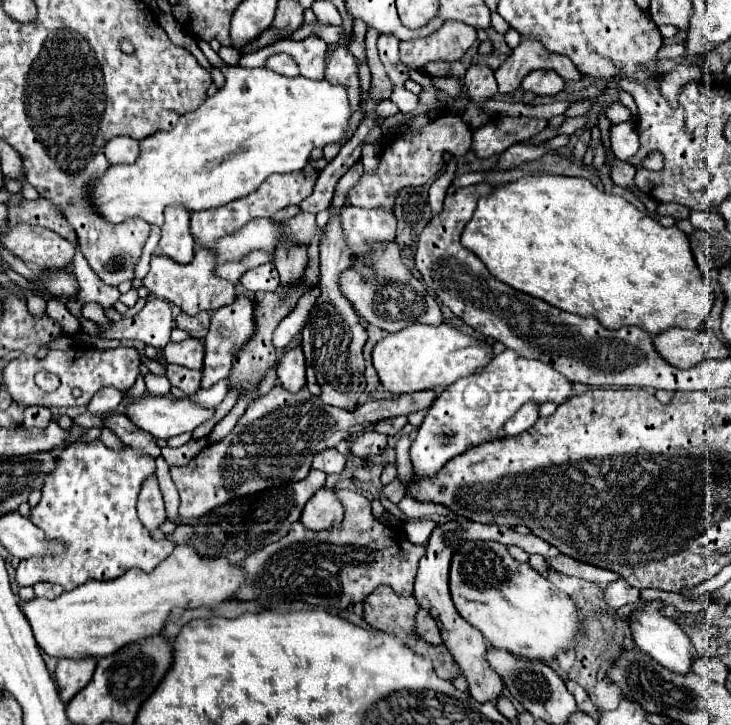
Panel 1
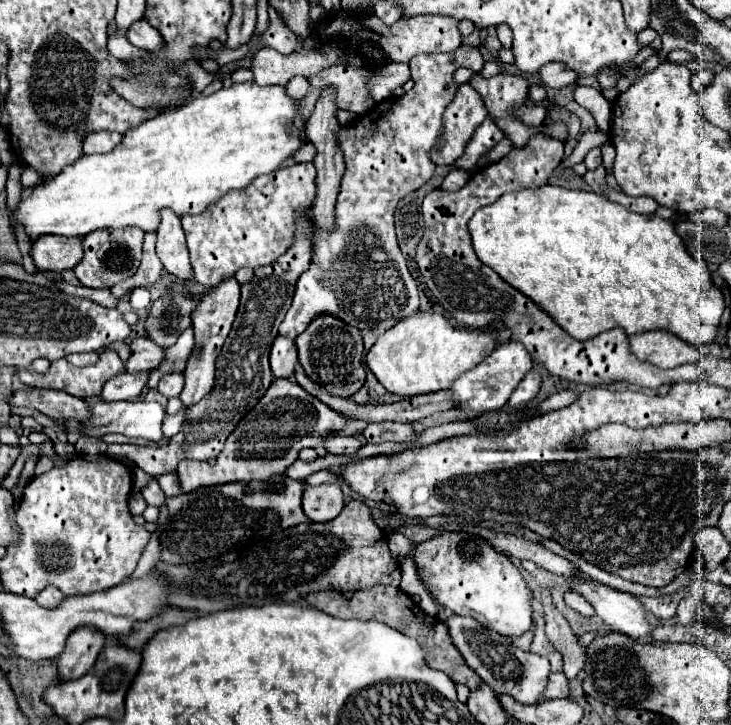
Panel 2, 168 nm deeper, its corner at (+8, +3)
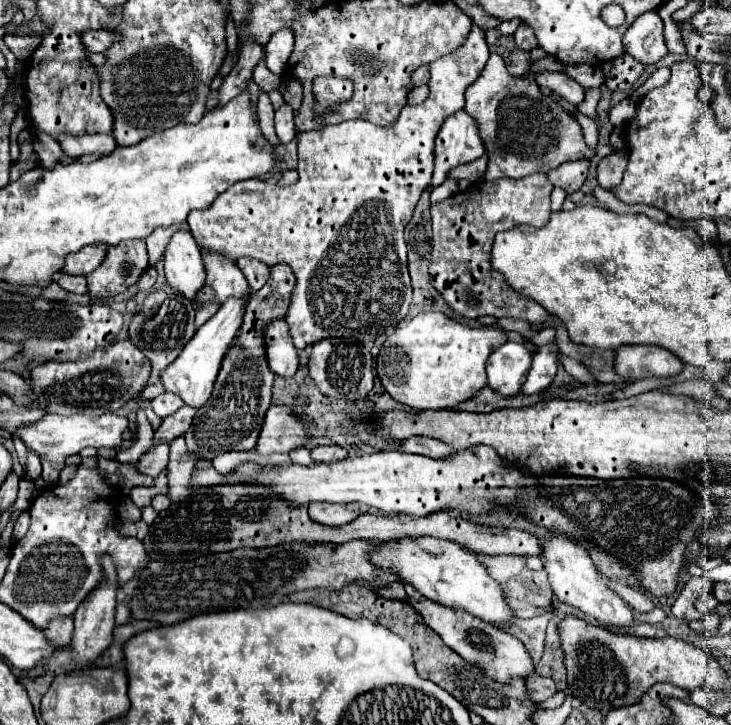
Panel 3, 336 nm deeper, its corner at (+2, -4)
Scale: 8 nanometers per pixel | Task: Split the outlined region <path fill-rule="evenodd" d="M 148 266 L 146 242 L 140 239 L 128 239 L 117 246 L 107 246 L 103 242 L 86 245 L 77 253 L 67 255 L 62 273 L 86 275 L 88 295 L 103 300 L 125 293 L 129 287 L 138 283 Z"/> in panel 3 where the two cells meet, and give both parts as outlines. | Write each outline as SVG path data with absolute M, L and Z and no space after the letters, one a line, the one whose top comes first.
M128 239L120 245L110 246L103 263L86 276L88 295L103 300L125 293L129 287L138 283L148 266L144 240Z
M102 243L86 245L77 253L71 253L65 258L65 266L62 273L69 275L88 275L95 272L99 265L103 263L104 257L110 246Z

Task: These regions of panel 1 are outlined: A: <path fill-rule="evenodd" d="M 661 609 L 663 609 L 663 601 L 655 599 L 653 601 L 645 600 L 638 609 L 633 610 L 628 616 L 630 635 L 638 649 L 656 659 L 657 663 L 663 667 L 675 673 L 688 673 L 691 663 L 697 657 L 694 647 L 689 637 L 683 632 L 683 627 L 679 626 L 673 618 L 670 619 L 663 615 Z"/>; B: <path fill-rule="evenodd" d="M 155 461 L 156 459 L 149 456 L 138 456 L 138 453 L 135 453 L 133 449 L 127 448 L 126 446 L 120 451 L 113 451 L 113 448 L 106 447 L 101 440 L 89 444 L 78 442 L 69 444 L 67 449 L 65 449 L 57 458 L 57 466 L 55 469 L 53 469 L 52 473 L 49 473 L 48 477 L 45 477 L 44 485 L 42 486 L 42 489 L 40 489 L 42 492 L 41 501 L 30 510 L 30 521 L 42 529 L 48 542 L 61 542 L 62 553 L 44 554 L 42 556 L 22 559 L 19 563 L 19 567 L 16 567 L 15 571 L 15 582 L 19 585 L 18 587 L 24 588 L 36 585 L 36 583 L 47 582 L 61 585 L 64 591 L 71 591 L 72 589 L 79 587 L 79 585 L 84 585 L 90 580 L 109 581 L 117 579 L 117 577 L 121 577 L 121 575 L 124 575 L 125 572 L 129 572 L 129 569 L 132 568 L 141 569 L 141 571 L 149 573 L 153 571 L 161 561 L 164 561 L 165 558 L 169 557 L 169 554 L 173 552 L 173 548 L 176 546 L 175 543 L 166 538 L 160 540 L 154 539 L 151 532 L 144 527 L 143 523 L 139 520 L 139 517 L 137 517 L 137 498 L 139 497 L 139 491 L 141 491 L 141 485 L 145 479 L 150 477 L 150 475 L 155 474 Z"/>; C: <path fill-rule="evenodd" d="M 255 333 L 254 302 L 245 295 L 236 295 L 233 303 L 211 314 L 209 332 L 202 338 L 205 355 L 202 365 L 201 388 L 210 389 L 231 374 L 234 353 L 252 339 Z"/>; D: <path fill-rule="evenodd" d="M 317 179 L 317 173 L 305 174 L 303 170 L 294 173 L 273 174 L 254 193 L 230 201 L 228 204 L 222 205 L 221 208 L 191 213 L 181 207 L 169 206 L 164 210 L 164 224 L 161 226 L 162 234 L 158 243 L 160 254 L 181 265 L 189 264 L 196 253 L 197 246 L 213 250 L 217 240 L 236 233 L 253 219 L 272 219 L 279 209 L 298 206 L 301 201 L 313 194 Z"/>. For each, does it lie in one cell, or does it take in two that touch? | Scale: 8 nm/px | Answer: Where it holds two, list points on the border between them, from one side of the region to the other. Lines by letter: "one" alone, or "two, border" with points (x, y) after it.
A: one
B: one
C: one
D: two, border (191, 213), (189, 217), (189, 231), (197, 245)

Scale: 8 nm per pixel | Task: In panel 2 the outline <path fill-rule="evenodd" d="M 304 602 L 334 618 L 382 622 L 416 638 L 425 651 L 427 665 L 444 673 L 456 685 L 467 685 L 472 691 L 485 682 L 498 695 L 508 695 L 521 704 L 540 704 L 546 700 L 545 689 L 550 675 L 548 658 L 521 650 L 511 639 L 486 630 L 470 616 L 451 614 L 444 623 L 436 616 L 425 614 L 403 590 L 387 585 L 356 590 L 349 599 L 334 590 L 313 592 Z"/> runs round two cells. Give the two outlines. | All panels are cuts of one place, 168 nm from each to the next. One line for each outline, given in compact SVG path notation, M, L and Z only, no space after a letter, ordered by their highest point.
M387 585L371 586L371 588L356 590L349 599L345 598L340 592L323 590L309 594L304 602L334 616L334 618L375 621L387 624L401 633L416 638L417 643L425 651L427 665L444 673L456 685L467 685L469 690L472 691L482 684L479 675L467 665L461 652L456 650L453 639L450 638L449 628L445 623L437 619L436 616L425 614L419 608L419 605L413 601L412 597L399 588Z
M450 615L445 625L449 628L453 645L463 655L467 665L473 669L482 682L490 686L498 695L508 695L521 704L540 704L546 700L545 689L549 683L550 662L545 656L523 651L508 637L486 630L470 616Z

